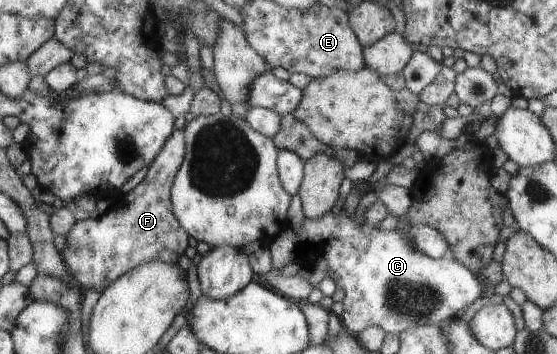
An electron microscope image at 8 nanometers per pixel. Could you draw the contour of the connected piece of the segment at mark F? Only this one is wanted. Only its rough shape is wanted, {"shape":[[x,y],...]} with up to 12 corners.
{"shape":[[187,125],[145,178],[61,255],[83,289],[145,261],[177,264],[194,240],[171,198]]}

